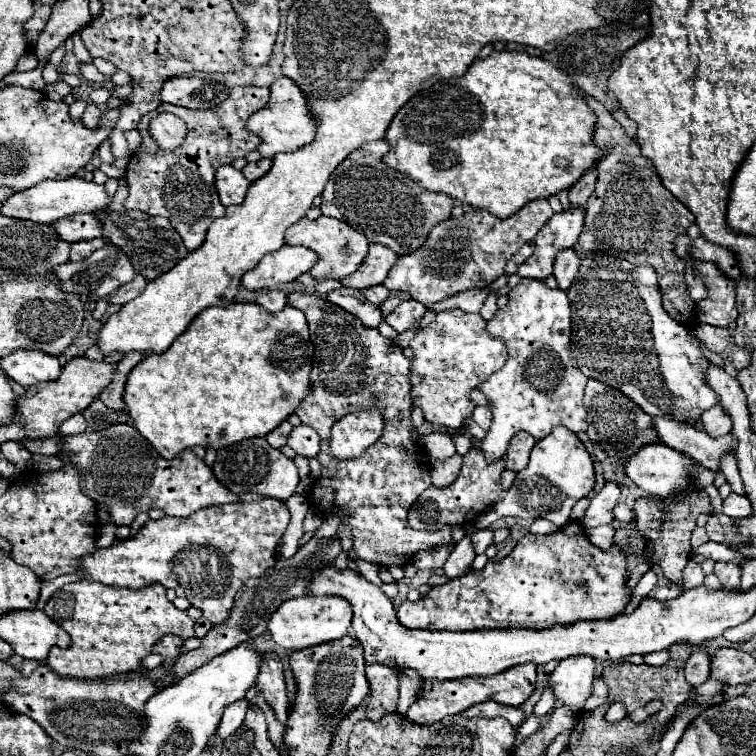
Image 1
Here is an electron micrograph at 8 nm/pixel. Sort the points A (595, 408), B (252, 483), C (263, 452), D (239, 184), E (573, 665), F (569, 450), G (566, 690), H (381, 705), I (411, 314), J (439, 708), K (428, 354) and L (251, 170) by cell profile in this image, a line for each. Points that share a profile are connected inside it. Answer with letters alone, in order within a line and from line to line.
A
B C
D
E G
F
H
I
J
K
L

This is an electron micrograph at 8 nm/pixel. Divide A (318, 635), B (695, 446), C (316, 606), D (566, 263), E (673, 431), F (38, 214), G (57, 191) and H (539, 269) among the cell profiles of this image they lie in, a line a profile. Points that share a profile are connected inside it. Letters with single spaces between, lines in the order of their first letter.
A C
B E
D
F G
H

